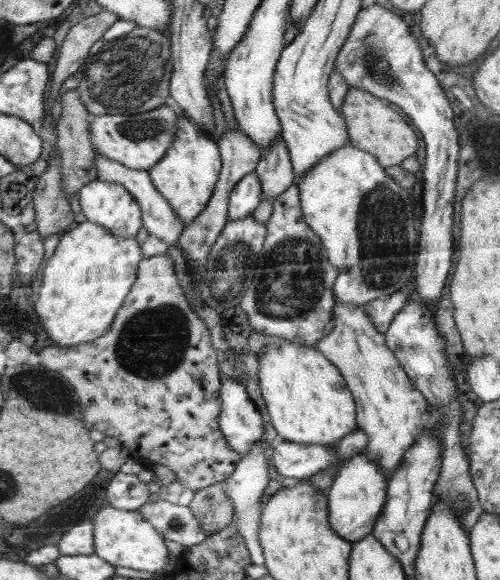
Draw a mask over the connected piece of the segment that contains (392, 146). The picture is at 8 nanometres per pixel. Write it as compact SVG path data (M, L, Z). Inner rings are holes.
M350 89L346 95L343 106L339 108L343 118L347 122L347 135L349 143L353 147L376 156L385 168L401 165L407 171L415 173L420 164L414 155L418 147L418 135L412 131L412 127L388 105L384 105L376 96L362 91L362 89ZM412 155L412 159L408 159ZM408 159L408 163L402 163Z

